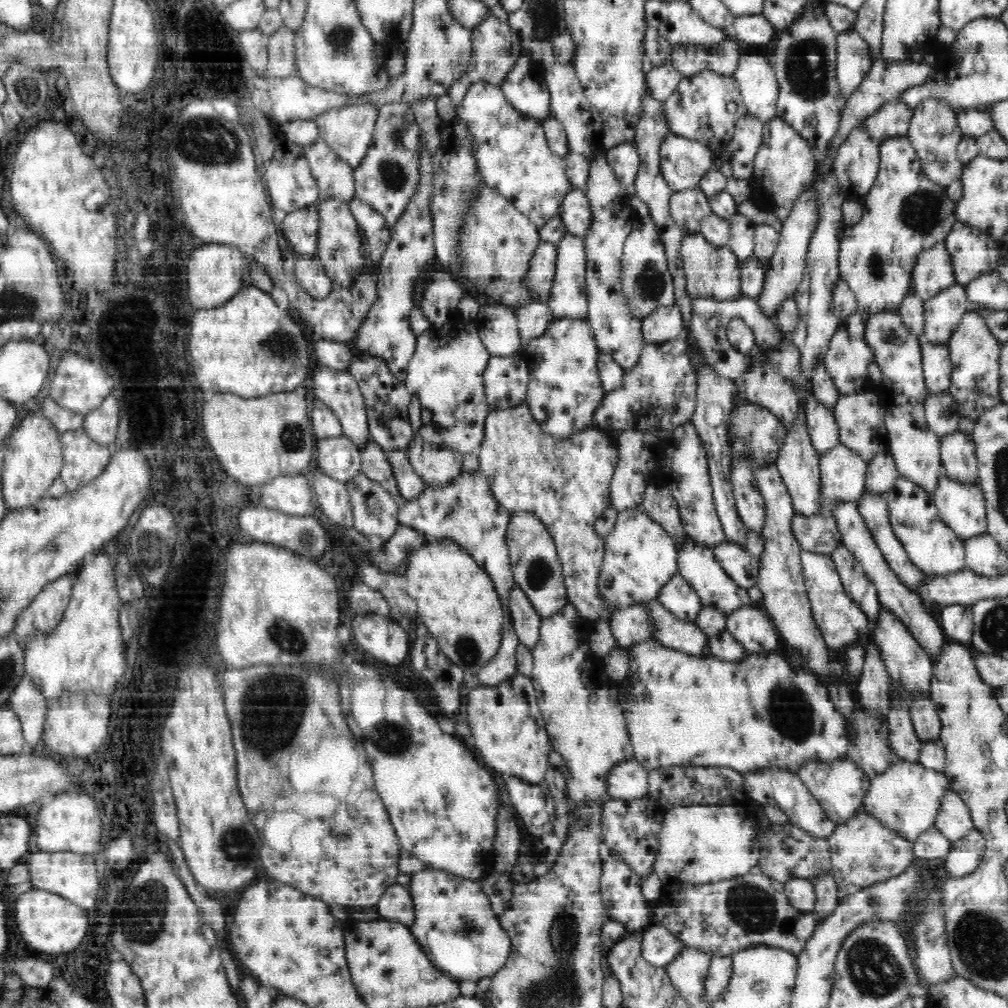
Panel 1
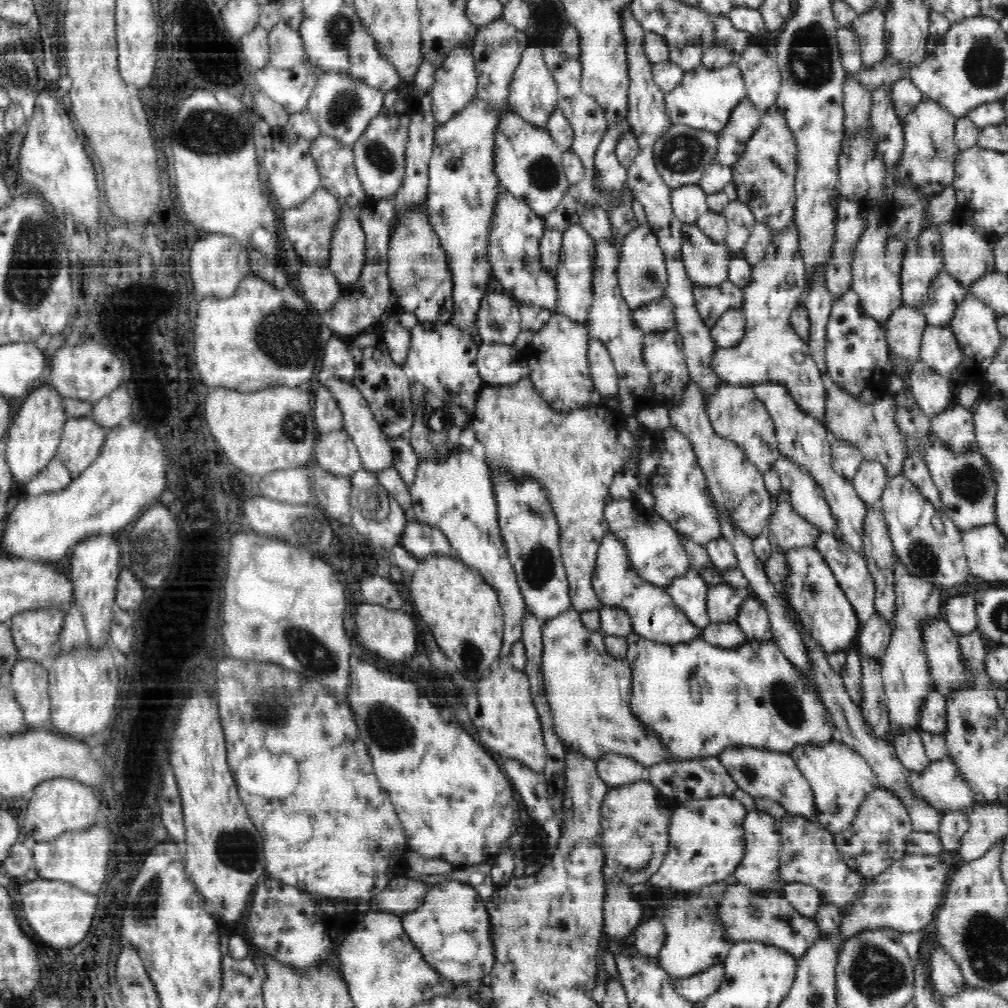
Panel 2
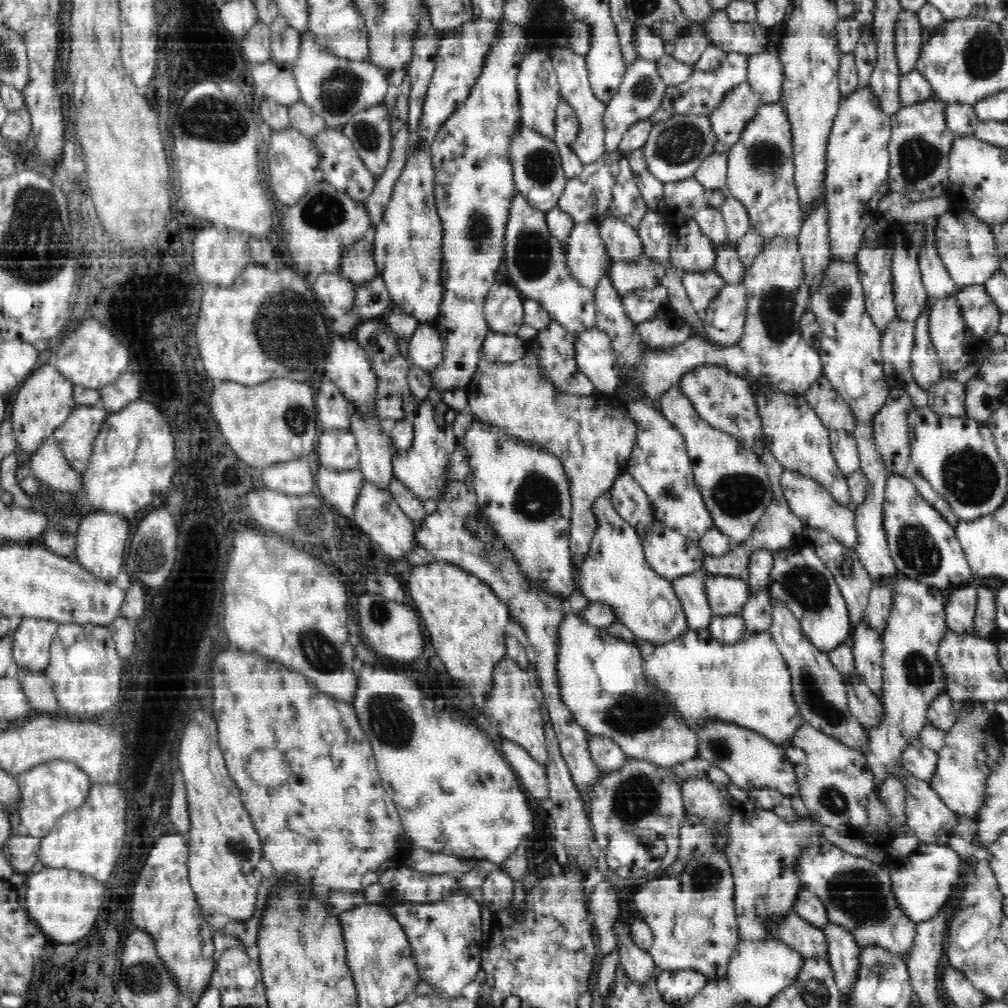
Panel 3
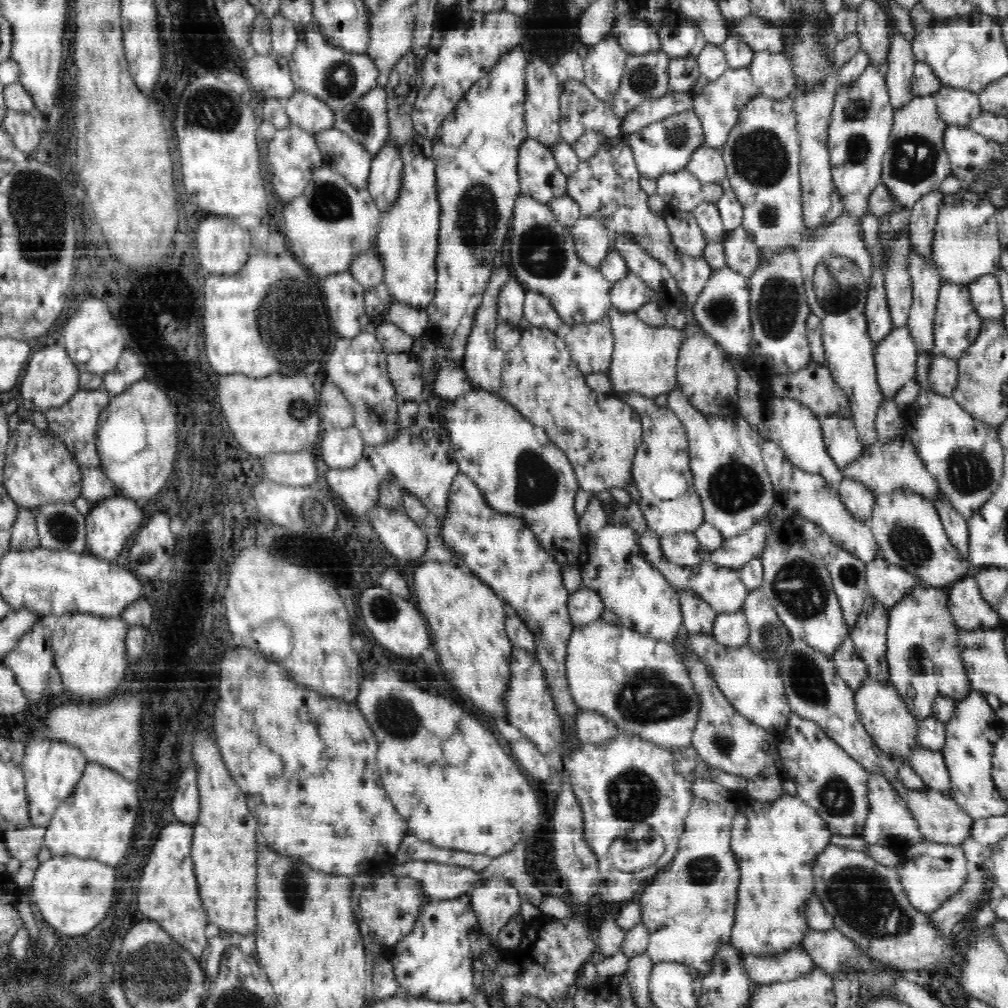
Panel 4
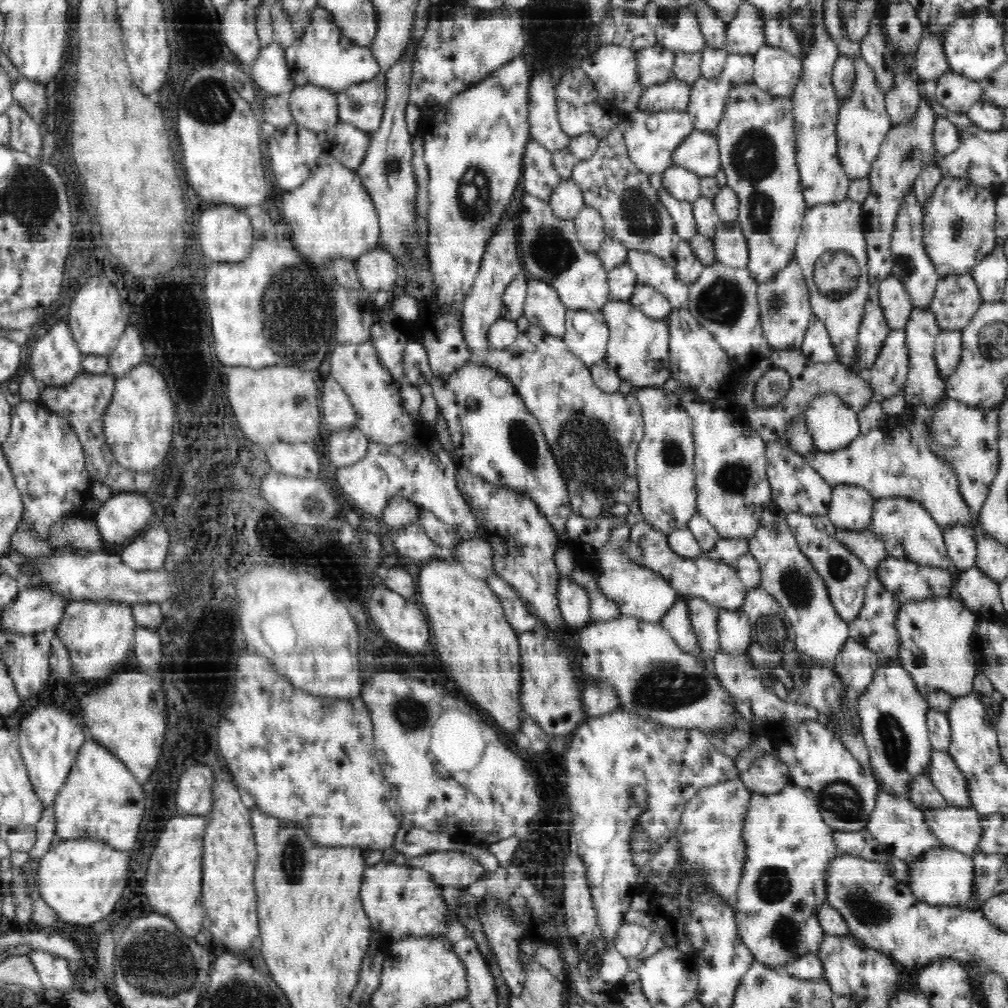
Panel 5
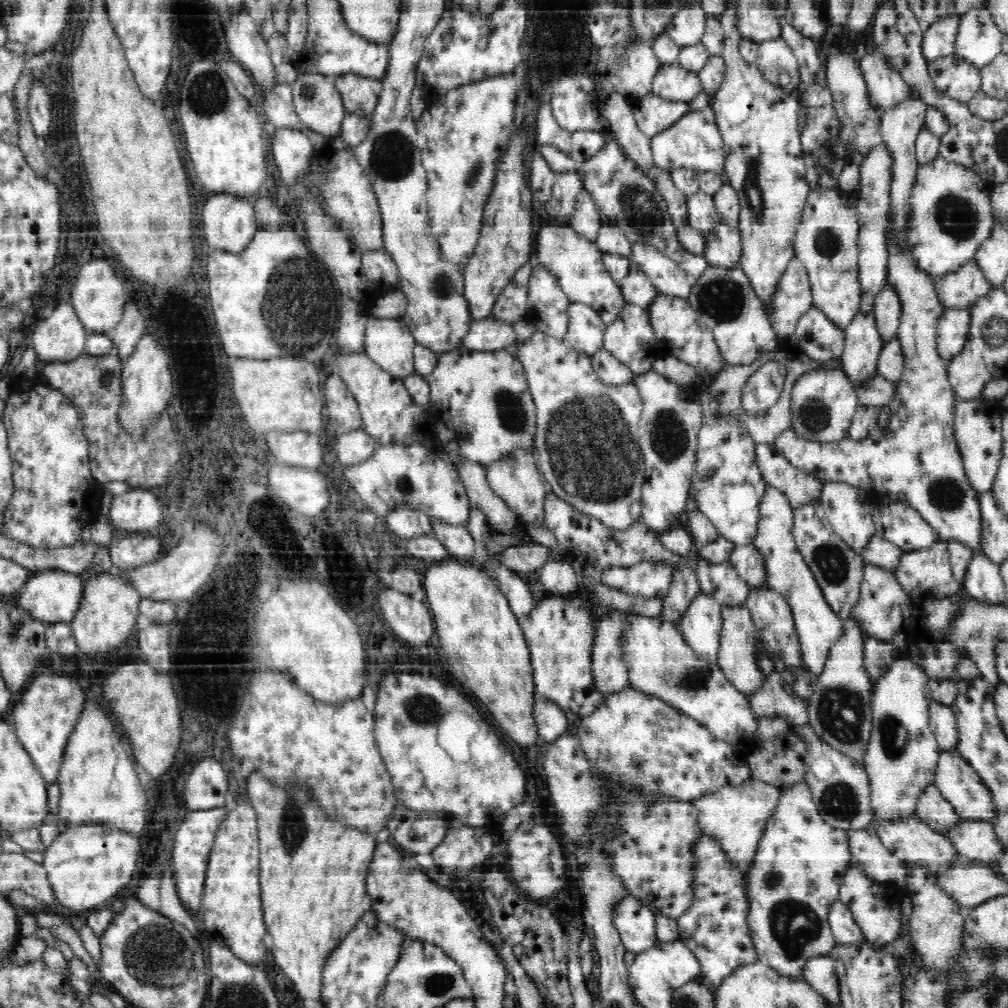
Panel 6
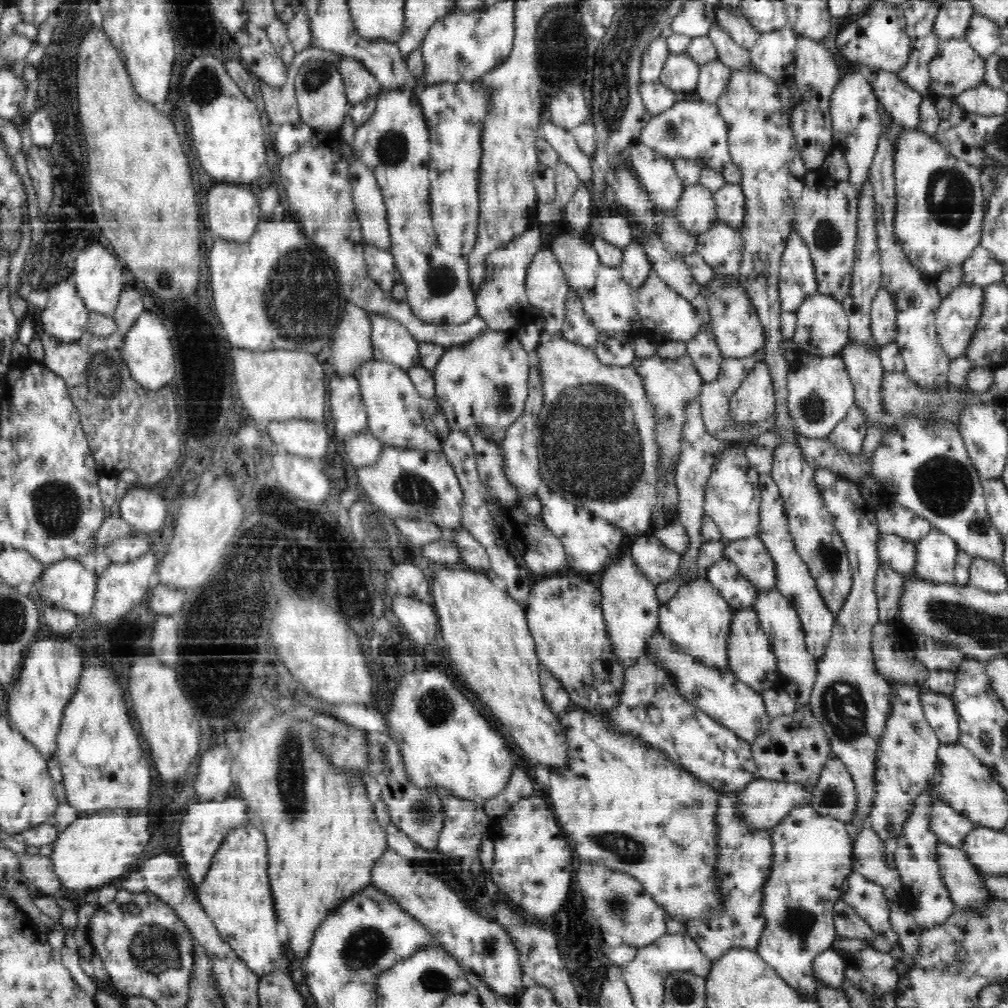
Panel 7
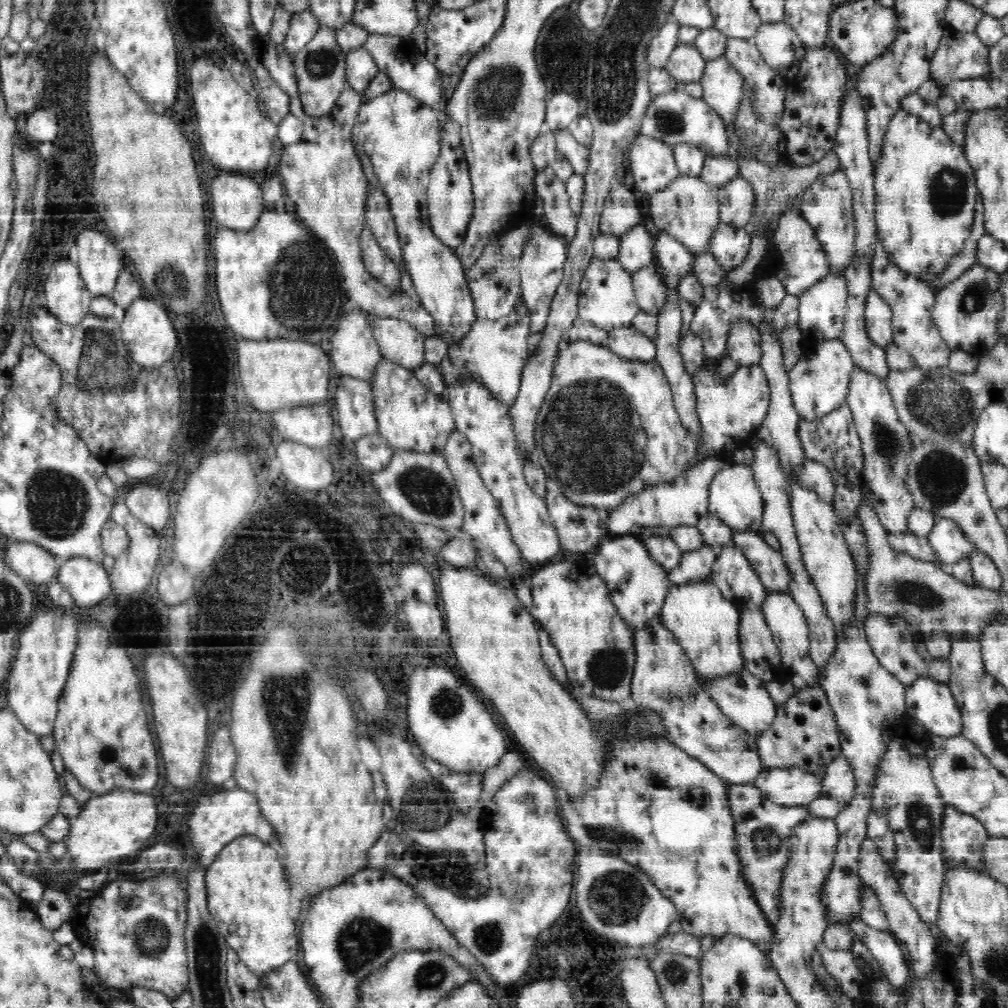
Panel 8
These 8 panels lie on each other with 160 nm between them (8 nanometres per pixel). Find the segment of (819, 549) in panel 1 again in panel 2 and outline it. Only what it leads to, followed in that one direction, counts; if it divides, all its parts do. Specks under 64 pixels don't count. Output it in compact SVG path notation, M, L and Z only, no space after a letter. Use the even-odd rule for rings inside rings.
M783 494L773 504L773 513L769 517L769 526L765 533L770 544L779 546L782 550L813 547L822 531L802 518L792 508Z

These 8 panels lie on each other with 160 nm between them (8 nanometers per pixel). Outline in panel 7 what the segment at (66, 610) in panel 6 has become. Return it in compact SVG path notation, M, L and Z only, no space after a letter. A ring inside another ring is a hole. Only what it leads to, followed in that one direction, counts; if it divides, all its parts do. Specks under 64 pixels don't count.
M66 559L46 566L34 591L38 591L46 605L56 605L56 608L66 609L70 613L83 616L88 614L96 603L97 576L97 571L88 571L74 559Z

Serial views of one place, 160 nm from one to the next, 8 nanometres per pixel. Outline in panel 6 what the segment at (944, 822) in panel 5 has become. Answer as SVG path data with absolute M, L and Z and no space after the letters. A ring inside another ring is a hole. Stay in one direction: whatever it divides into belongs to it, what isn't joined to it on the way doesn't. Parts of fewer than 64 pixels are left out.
M960 818L946 836L952 841L956 852L969 862L988 864L996 862L1005 846L996 837L991 822L976 819Z

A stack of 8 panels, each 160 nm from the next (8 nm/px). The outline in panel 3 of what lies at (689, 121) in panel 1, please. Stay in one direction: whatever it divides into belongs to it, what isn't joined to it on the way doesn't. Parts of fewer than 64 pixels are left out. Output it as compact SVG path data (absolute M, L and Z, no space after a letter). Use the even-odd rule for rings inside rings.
M726 53L718 70L712 71L694 71L687 82L679 86L670 86L667 88L665 98L660 106L654 111L650 117L653 124L668 120L674 115L698 115L709 116L714 110L719 108L722 98L734 90L736 86L744 84L747 81L747 66L749 55L742 53Z

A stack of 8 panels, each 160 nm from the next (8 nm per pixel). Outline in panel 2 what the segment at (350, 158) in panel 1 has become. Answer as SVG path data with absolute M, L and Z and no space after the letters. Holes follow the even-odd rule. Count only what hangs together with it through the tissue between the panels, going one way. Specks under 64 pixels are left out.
M317 70L315 92L308 100L307 110L320 125L320 134L332 136L352 149L369 122L384 109L384 94L380 89L344 76L344 73L322 73Z

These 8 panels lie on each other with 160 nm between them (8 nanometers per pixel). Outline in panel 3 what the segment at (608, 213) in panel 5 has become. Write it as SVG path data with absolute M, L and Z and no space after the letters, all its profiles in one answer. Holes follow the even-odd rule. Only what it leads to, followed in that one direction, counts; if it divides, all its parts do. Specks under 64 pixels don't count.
M616 150L616 154L603 155L596 162L584 165L578 176L568 179L557 205L560 211L568 213L575 224L589 220L598 224L602 218L612 216L638 231L642 218L649 211L639 187L636 176L630 169L630 161L626 155L619 154ZM713 270L706 273L684 271L680 277L692 303L692 308L696 310L698 315L700 315L700 319L703 320L707 308L719 296L723 286L727 283Z

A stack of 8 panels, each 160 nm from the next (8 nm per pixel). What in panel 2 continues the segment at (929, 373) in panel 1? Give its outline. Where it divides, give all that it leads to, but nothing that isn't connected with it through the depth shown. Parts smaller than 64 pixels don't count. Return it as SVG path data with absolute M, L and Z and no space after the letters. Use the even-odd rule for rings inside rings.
M927 323L921 338L919 360L946 378L950 378L954 370L963 368L964 353L950 325Z

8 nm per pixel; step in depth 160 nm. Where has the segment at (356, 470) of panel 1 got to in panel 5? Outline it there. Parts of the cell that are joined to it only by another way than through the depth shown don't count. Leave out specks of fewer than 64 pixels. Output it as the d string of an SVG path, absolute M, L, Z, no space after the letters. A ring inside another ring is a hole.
M356 427L333 432L329 440L330 461L338 468L359 462L369 450L368 438Z

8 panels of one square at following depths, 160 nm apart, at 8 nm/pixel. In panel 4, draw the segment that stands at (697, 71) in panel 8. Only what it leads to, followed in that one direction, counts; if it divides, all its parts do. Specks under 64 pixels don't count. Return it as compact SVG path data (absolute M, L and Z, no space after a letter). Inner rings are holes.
M674 91L674 94L664 94L662 98L644 101L642 105L625 114L621 134L628 136L643 129L647 124L690 110L693 108L692 99L690 93Z

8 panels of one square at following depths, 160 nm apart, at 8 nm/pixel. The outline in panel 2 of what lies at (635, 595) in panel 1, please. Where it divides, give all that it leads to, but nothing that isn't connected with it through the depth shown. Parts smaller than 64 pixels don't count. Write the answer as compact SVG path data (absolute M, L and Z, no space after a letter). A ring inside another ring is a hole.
M612 498L604 505L604 518L616 540L624 544L628 568L640 577L658 587L666 587L675 578L684 576L692 568L686 549L680 544L677 530L670 526L652 507L645 507L635 499Z

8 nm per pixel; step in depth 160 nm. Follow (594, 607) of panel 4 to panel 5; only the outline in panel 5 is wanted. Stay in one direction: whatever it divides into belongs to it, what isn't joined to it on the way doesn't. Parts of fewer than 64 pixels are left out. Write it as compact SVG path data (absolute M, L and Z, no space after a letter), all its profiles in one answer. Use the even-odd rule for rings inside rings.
M569 576L559 578L558 600L561 615L568 626L577 628L590 623L591 598L587 590Z

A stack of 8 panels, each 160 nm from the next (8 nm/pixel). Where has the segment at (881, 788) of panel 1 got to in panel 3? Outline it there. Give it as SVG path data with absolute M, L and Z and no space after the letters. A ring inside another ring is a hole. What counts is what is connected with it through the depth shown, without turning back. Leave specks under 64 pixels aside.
M979 702L976 706L973 704L959 704L957 711L957 721L950 730L945 732L945 743L938 753L938 762L936 770L929 779L930 787L940 795L940 798L952 812L958 815L975 818L978 810L984 806L986 796L986 785L989 777L989 770L985 766L985 756L981 747L984 746L984 738L988 738L988 733L980 726L987 726L991 723L991 712L987 703Z

